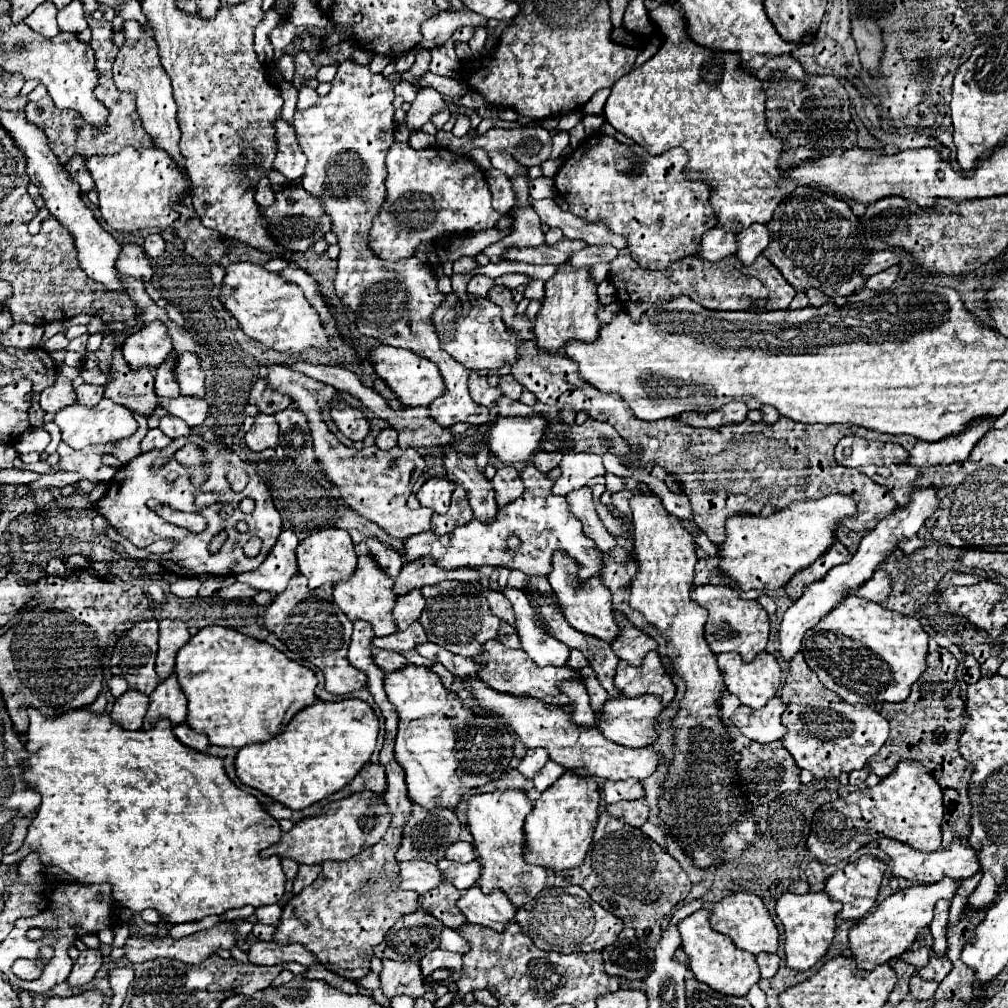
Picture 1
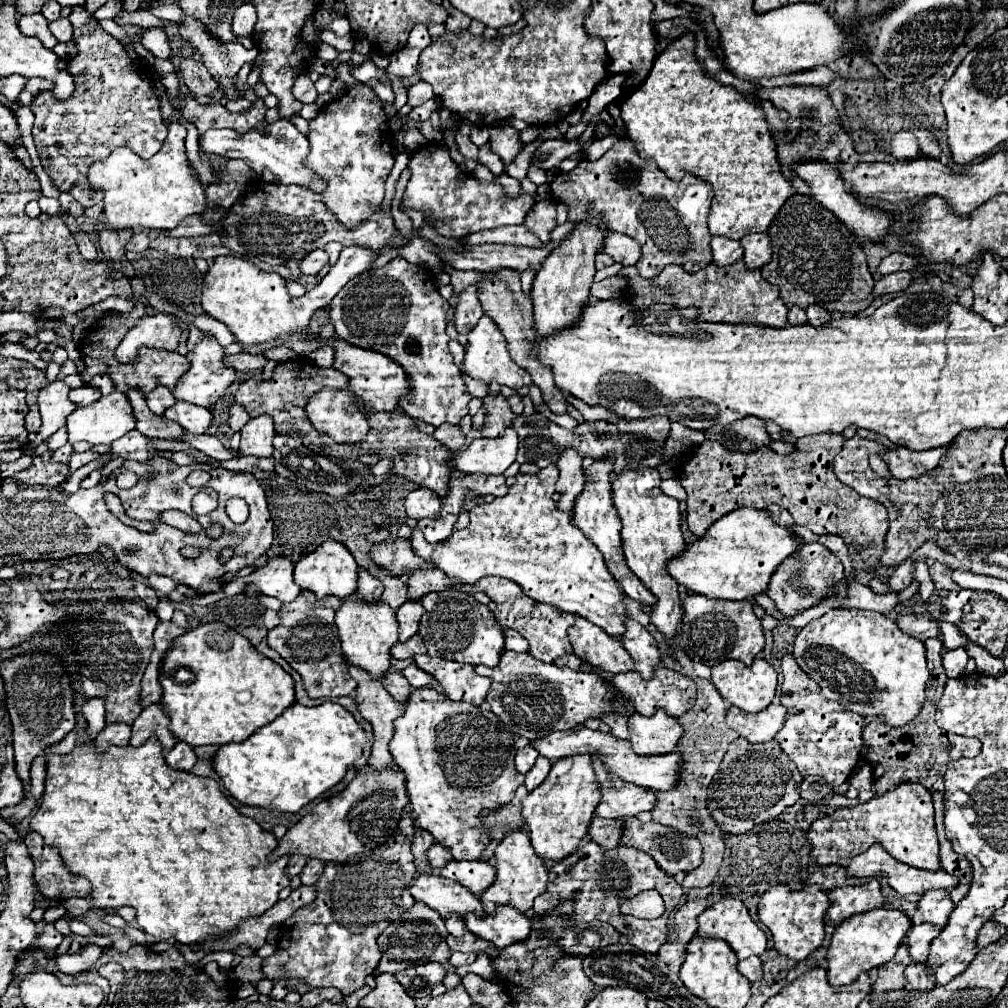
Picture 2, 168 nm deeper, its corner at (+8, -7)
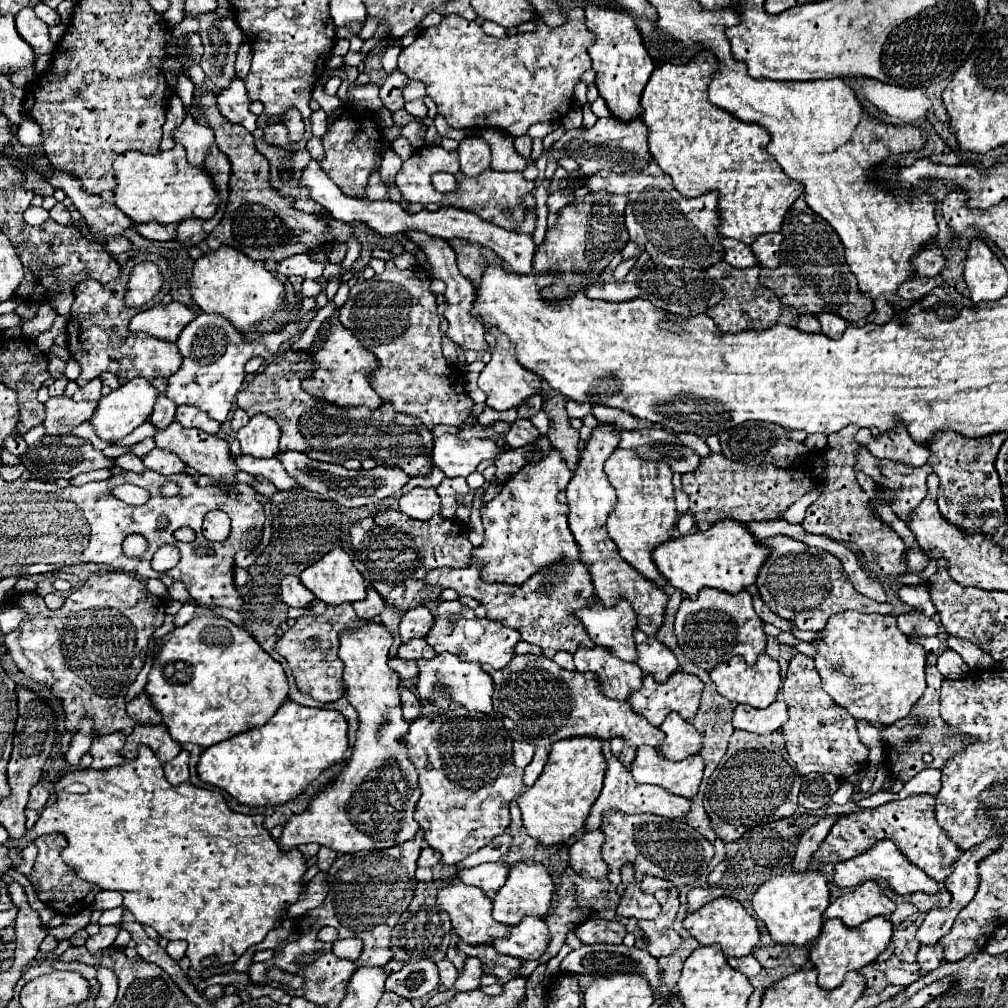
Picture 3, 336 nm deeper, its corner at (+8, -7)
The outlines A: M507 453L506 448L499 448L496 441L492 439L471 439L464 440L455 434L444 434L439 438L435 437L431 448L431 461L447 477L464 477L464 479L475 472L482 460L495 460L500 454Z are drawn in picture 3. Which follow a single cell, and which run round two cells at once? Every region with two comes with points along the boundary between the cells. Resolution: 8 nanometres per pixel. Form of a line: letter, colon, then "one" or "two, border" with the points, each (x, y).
A: one

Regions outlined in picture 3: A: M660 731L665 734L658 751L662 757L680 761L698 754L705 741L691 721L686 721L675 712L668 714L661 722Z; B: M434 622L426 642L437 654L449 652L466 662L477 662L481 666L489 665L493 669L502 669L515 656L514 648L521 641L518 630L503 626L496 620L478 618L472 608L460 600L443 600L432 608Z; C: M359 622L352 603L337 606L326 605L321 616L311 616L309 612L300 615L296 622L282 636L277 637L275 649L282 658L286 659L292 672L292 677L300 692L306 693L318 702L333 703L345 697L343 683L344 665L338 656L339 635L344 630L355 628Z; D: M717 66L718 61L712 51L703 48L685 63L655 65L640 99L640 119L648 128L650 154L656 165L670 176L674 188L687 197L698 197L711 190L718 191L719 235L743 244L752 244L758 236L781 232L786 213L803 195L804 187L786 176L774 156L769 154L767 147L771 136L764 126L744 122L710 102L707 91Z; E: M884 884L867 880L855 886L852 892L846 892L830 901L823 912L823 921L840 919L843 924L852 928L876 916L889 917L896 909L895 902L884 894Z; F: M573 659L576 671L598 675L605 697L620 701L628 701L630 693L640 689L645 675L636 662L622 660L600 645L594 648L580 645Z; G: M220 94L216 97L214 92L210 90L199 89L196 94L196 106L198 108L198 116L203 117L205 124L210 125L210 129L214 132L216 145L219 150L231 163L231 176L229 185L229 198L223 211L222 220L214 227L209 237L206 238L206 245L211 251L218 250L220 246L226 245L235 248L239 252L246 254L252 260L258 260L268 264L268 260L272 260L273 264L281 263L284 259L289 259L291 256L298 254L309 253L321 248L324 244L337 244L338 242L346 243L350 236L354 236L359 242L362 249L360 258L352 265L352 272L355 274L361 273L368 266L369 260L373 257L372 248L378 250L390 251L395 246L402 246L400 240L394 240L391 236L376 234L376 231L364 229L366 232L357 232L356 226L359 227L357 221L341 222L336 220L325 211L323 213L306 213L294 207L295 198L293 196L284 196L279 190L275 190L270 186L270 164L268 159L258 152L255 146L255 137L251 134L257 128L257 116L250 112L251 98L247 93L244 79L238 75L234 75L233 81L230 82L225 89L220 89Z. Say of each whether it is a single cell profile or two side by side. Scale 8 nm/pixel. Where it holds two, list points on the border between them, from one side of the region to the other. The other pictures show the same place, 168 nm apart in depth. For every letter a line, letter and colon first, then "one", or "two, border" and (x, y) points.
A: one
B: one
C: one
D: one
E: one
F: one
G: two, border (217, 97), (216, 105), (219, 112), (228, 120), (240, 123), (250, 133)

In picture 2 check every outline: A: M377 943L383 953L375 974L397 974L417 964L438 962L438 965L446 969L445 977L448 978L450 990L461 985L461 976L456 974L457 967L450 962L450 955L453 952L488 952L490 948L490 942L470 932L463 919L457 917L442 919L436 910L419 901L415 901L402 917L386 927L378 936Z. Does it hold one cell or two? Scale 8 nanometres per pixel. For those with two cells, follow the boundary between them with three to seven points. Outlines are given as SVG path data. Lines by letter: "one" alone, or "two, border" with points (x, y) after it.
A: two, border (445, 919), (446, 943), (453, 951)

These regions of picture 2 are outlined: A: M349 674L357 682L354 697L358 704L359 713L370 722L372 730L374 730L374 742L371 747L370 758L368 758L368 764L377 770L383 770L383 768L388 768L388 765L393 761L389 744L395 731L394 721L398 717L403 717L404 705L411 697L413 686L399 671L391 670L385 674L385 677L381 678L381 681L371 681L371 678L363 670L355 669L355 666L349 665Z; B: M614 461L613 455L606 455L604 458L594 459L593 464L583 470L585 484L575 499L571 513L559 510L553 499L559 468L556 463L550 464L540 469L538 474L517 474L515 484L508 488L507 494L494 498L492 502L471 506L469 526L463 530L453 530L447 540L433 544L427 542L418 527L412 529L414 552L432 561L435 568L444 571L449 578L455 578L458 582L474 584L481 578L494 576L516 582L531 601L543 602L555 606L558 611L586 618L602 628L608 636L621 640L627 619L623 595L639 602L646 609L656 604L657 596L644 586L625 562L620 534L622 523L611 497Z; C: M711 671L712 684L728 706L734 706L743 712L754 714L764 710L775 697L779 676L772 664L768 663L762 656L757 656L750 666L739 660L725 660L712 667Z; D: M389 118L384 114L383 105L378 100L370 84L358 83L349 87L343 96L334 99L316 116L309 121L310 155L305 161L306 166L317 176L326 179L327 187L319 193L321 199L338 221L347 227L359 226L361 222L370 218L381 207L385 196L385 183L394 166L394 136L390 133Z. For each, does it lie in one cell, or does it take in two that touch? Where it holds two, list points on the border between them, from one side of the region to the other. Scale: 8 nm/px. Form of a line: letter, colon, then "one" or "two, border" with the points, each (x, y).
A: two, border (381, 681), (387, 692), (403, 706)
B: two, border (571, 513), (569, 520), (602, 554), (607, 570), (617, 581), (623, 594)
C: one
D: one

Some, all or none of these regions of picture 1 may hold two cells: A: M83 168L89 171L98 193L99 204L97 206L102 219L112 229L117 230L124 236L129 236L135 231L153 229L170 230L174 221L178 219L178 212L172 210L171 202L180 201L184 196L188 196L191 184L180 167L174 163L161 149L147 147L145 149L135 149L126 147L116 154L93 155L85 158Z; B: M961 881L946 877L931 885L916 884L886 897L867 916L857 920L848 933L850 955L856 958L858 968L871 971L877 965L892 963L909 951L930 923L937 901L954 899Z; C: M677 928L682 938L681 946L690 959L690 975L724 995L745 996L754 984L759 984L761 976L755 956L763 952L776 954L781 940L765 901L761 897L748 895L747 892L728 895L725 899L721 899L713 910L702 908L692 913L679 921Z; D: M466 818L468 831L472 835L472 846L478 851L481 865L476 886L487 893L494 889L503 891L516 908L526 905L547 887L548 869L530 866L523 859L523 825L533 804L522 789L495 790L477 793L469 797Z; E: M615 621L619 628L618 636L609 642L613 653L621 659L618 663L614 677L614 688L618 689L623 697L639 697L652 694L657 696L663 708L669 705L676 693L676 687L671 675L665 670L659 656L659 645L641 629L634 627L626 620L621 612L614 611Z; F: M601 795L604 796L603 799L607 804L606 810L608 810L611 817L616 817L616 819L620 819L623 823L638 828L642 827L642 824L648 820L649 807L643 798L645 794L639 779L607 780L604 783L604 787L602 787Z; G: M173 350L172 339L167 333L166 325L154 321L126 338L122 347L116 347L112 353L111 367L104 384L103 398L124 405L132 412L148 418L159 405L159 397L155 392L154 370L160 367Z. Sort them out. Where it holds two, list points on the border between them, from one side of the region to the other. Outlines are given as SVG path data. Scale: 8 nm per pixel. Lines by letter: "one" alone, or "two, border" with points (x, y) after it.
A: one
B: one
C: two, border (711, 910), (709, 924), (716, 931), (725, 934), (739, 948), (747, 950), (754, 956)
D: one
E: two, border (657, 650), (650, 650), (637, 665), (621, 660)
F: two, border (642, 798), (623, 799), (607, 804)
G: two, border (121, 347), (120, 351), (125, 363), (134, 372), (142, 367), (147, 367), (153, 371)

